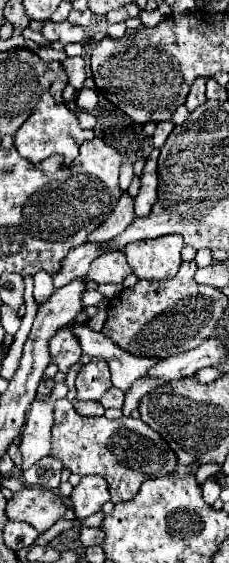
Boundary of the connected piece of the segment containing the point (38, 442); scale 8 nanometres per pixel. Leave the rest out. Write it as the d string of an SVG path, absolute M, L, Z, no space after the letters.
M55 382L49 398L35 398L27 414L27 422L21 434L19 450L23 454L23 470L31 468L37 460L49 454L51 450L51 430L53 430L53 404L59 398L65 398L69 392L67 382Z

